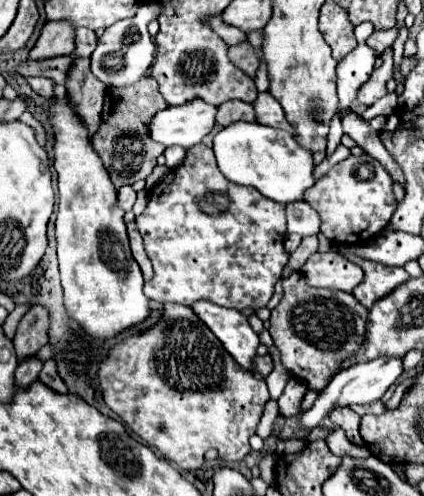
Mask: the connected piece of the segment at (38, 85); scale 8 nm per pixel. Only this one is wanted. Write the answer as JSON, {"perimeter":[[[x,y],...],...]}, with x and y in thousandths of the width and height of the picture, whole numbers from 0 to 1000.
{"perimeter":[[[68,155],[64,163],[68,163],[73,179],[78,179],[87,192],[125,196],[125,179],[130,179],[130,163],[125,163],[125,159],[111,159],[111,155]]]}

